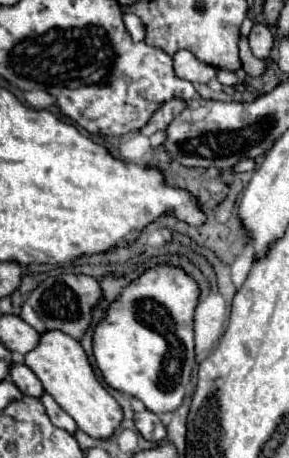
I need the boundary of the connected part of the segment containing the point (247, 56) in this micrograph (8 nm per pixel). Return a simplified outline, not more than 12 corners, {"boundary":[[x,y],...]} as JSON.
{"boundary":[[240,39],[240,59],[250,77],[268,69],[264,59],[250,53],[248,39]]}

